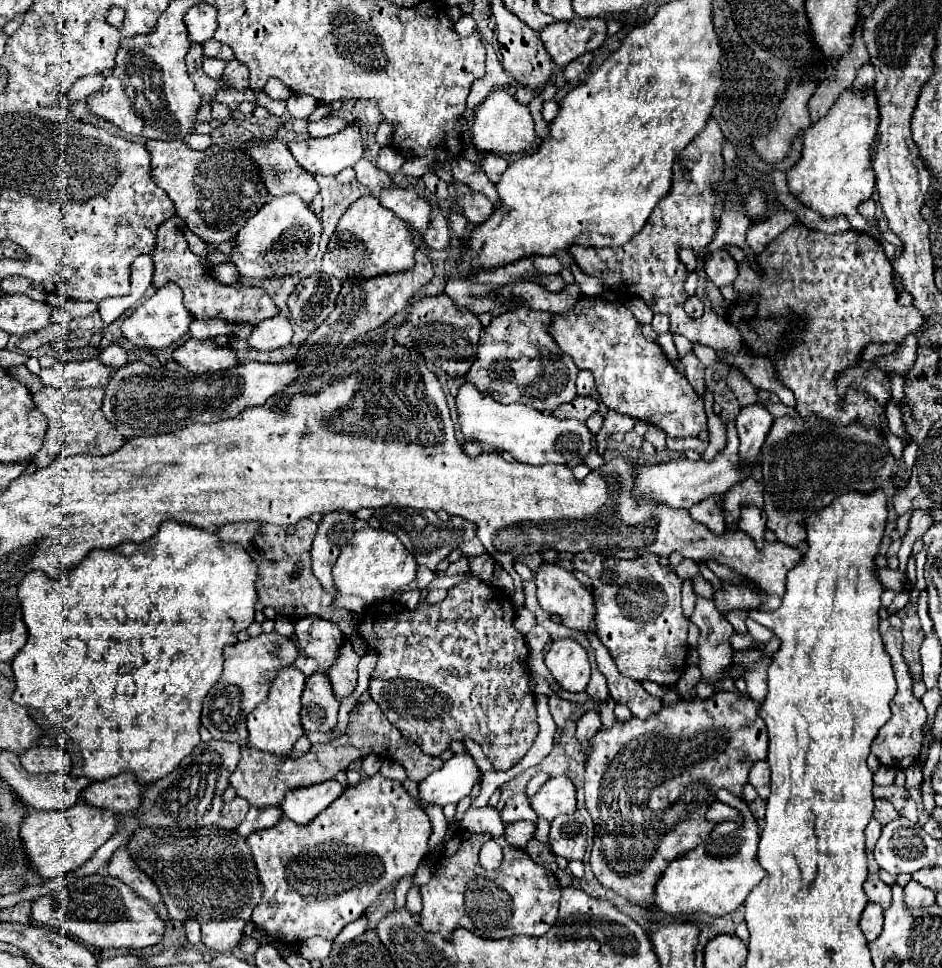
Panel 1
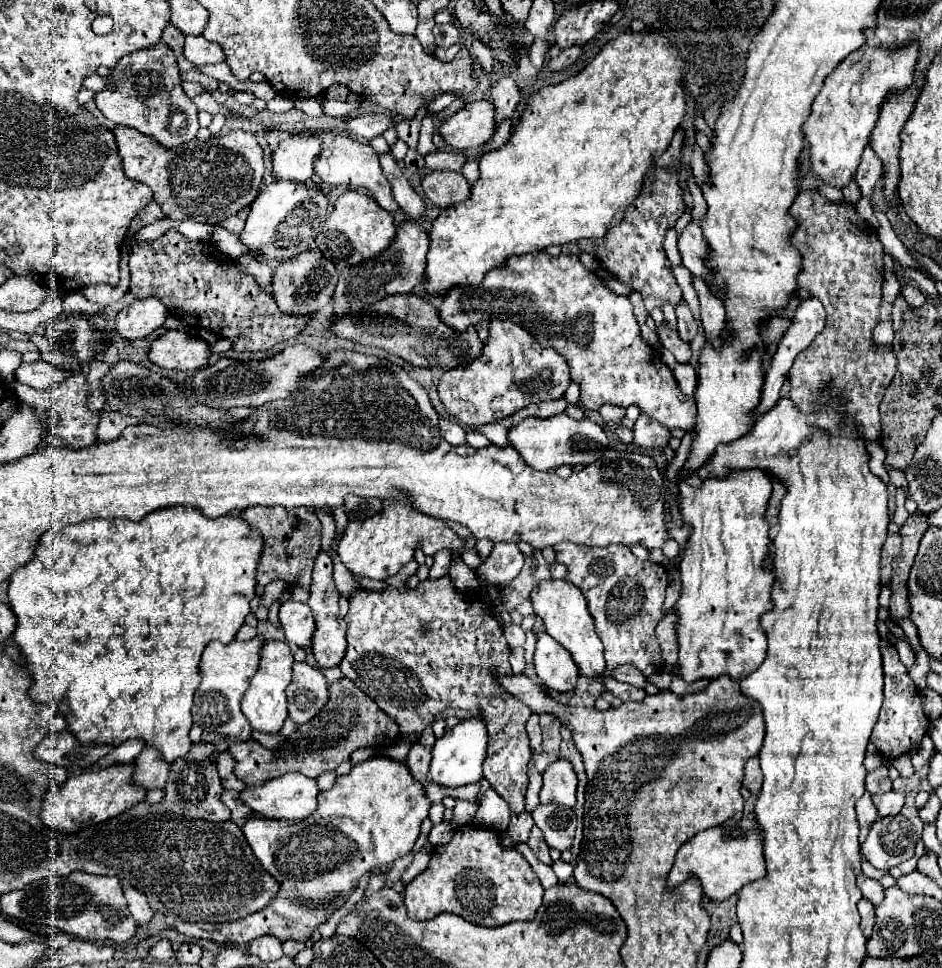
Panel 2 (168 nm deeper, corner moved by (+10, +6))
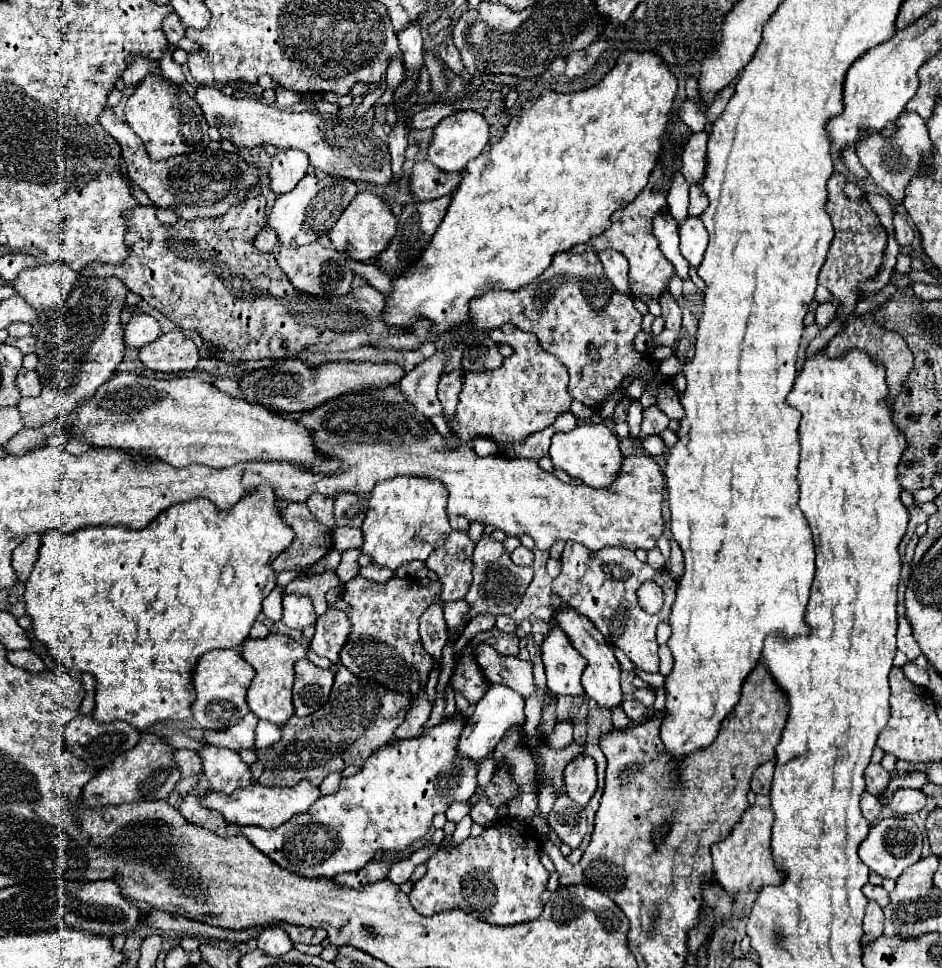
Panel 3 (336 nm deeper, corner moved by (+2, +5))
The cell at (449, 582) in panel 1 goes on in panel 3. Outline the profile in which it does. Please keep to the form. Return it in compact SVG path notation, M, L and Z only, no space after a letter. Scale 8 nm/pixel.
M518 546L514 552L512 552L512 562L518 564L518 566L532 566L532 550L524 548L524 546Z

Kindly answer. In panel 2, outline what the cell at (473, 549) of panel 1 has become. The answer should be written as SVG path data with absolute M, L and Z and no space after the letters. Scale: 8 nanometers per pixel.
M392 501L380 515L346 525L338 545L338 557L354 575L368 579L388 579L396 575L408 561L412 561L414 549L424 543L424 537L432 537L432 555L442 549L470 549L476 543L474 537L460 539L460 535L448 529L442 519L416 513L402 501Z

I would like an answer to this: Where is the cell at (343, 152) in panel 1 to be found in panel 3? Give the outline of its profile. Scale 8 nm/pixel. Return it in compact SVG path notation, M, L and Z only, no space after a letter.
M302 150L278 152L272 158L272 164L268 168L272 192L280 196L280 194L294 190L294 186L302 180L302 176L306 176L308 164L310 164L310 160Z

